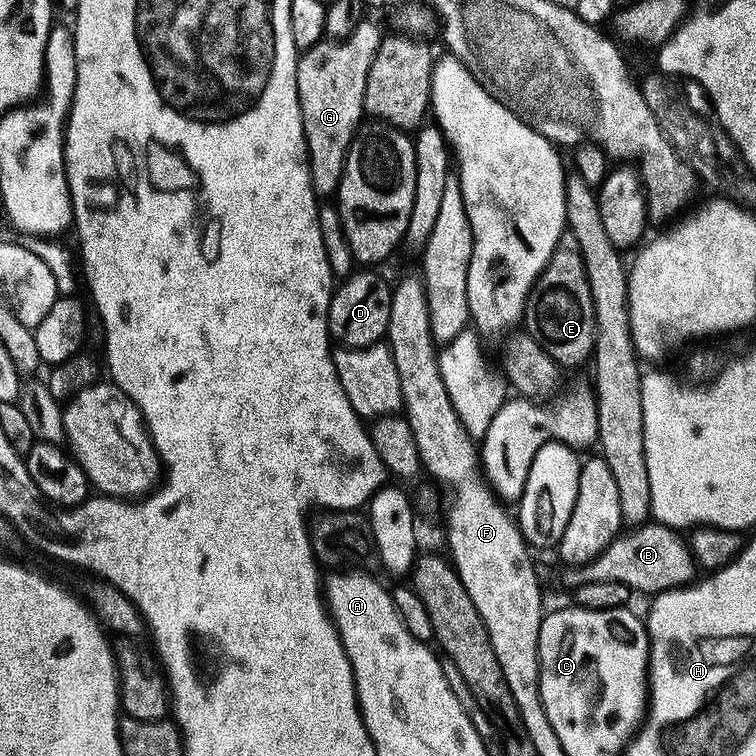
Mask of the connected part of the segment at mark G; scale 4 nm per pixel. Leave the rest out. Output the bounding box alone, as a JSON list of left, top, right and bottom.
[298,18,386,197]

